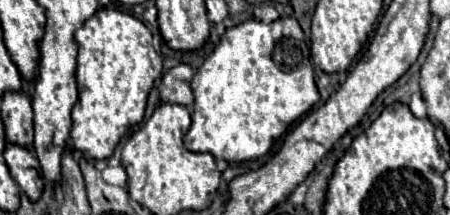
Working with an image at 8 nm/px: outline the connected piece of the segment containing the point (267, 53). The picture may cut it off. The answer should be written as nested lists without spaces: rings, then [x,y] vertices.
[[[278,18],[272,24],[246,20],[228,28],[216,50],[194,74],[192,92],[196,102],[192,126],[184,136],[184,146],[192,152],[208,152],[226,162],[246,162],[264,156],[272,148],[274,140],[278,140],[294,120],[304,116],[320,100],[314,84],[310,50],[306,46],[304,32],[294,18]]]

